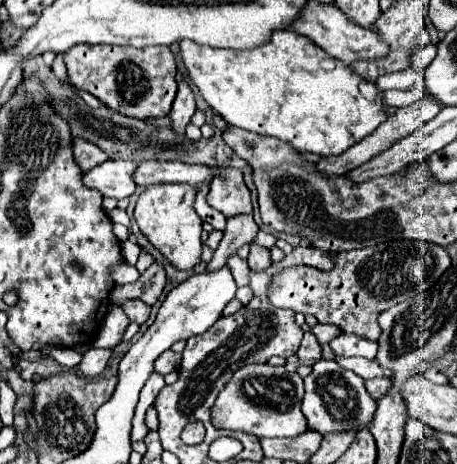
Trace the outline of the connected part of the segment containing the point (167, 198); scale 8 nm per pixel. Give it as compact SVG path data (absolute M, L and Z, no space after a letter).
M186 184L146 186L134 208L134 218L140 232L176 270L192 270L196 264L200 264L202 220L194 214L194 198L194 190L190 190Z

